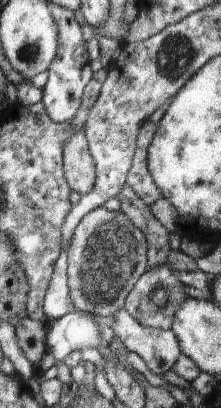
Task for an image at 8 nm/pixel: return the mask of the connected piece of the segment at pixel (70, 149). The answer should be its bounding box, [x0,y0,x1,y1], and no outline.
[63,127,95,195]

